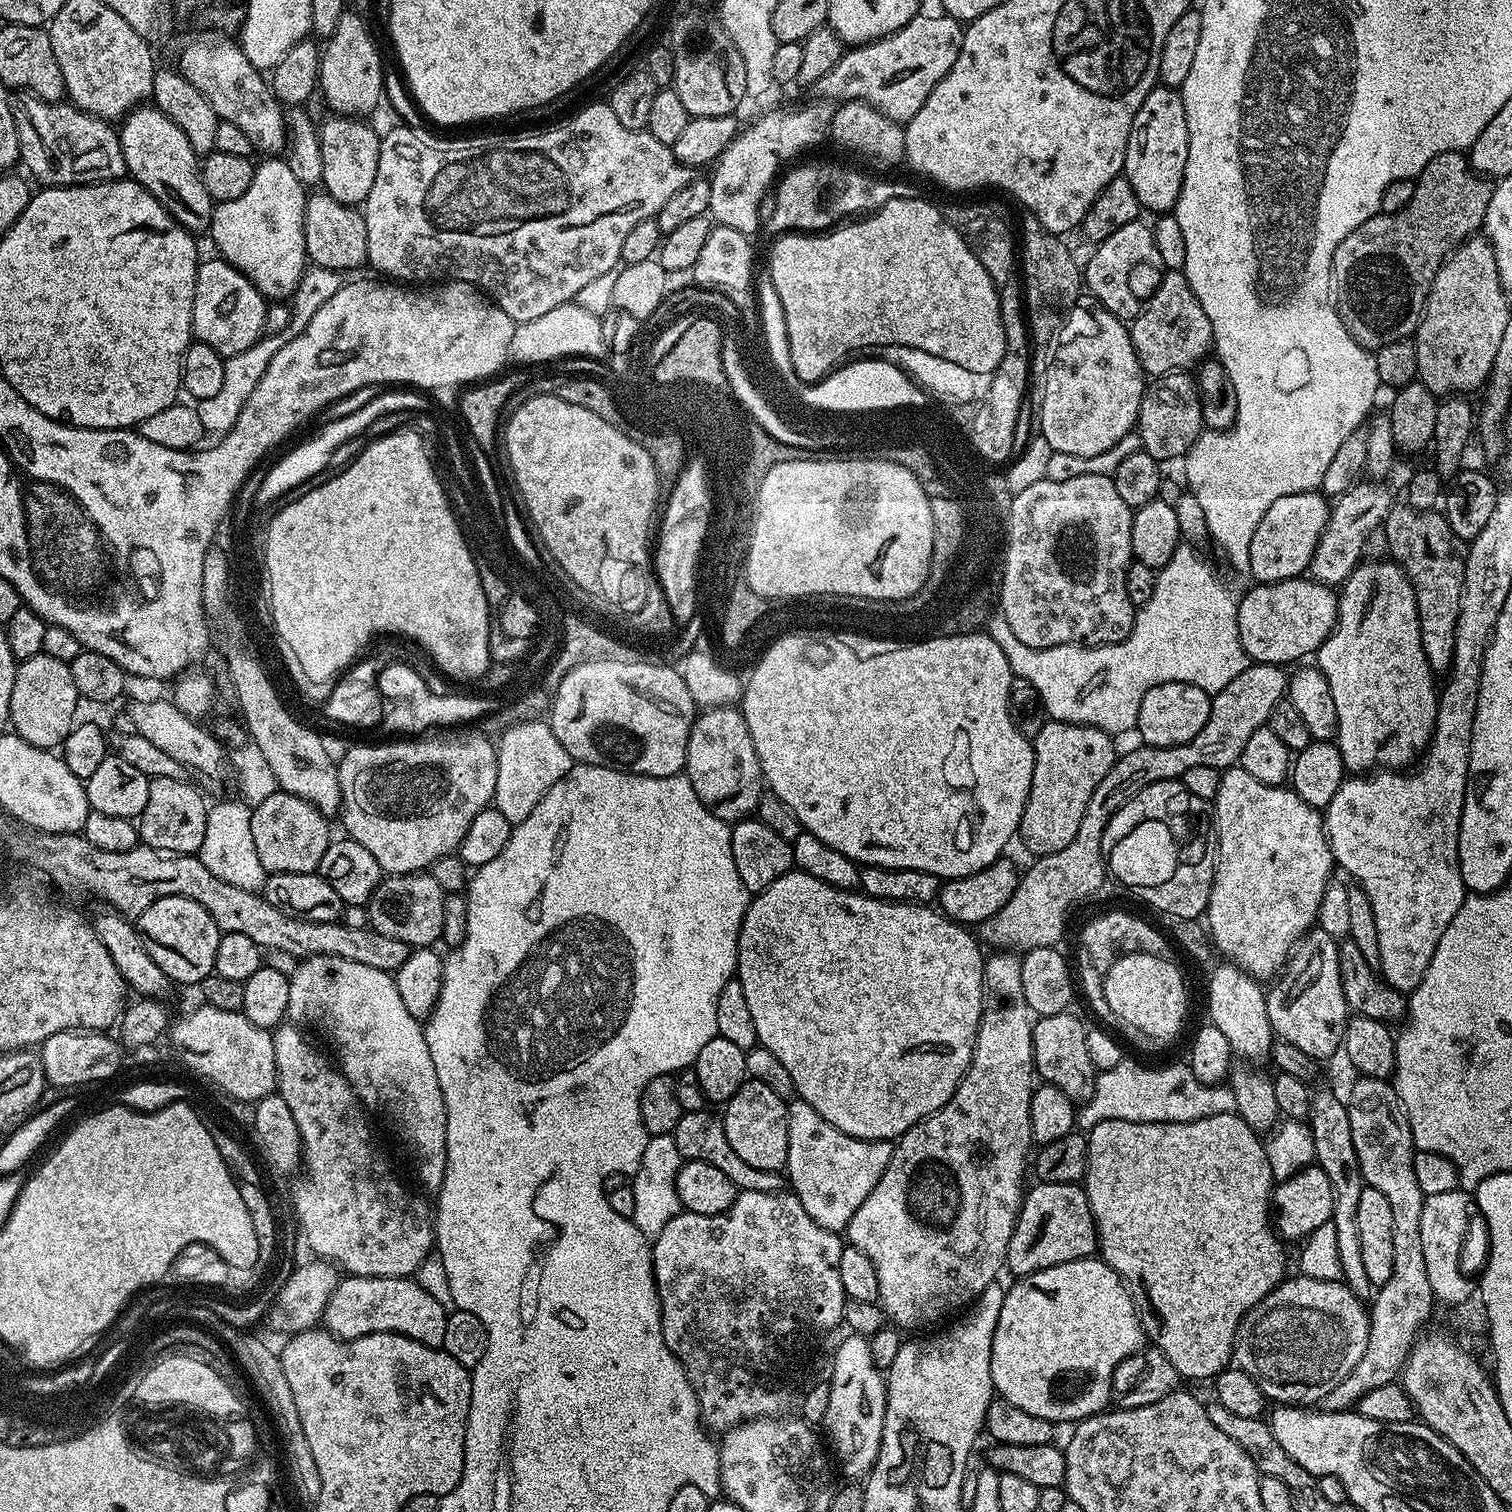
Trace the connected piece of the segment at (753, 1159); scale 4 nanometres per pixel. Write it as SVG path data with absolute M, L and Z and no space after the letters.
M745 1079L744 1085L723 1105L722 1119L726 1142L734 1146L738 1158L750 1162L750 1166L758 1166L758 1170L771 1172L780 1172L787 1165L788 1104L785 1097L774 1094L766 1082Z

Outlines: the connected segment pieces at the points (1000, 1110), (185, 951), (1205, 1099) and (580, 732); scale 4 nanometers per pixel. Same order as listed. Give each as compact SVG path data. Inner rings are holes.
M996 950L991 955L984 962L984 1009L980 1015L980 1025L976 1035L976 1045L972 1051L972 1061L966 1074L954 1090L950 1102L946 1102L946 1106L942 1106L932 1116L926 1117L910 1130L906 1130L903 1136L895 1141L892 1157L882 1174L882 1178L878 1178L878 1186L874 1186L874 1190L870 1190L870 1194L866 1194L866 1202L862 1202L862 1206L858 1206L858 1210L854 1210L854 1218L850 1218L846 1229L847 1243L851 1247L862 1250L862 1254L866 1254L866 1258L870 1258L870 1262L874 1262L874 1270L878 1273L879 1307L885 1317L900 1330L905 1330L904 1328L931 1329L928 1328L931 1324L946 1319L951 1312L956 1312L959 1308L964 1307L967 1309L976 1297L982 1294L982 1290L986 1290L986 1286L997 1283L999 1276L996 1275L999 1274L1000 1268L1002 1272L1008 1259L1010 1238L1020 1213L1020 1204L1024 1200L1026 1191L1024 1171L1027 1168L1029 1171L1030 1153L1034 1148L1032 1119L1030 1118L1030 1098L1034 1087L1034 1065L1032 1063L1032 1025L1034 1020L1028 1010L1026 994L1022 994L1021 957L1011 950Z
M181 896L158 898L158 902L146 906L146 910L135 917L134 923L150 958L158 962L169 981L176 983L177 980L180 984L196 986L215 973L218 942L222 933L214 918L210 918L210 914L206 914L198 902Z
M1125 1058L1118 1066L1097 1075L1094 1098L1079 1109L1078 1124L1084 1130L1090 1130L1100 1120L1185 1124L1198 1118L1235 1111L1231 1087L1198 1082L1187 1063L1172 1064L1169 1068L1143 1068L1131 1058Z
M587 661L569 670L551 701L550 723L554 738L562 742L566 754L581 764L604 764L607 768L633 771L641 776L678 776L688 762L688 743L698 706L686 690L675 667L648 662ZM632 736L636 739L636 757L632 760Z

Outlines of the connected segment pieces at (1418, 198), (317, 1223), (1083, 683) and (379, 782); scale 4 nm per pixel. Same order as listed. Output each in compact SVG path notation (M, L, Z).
M1443 152L1434 157L1415 177L1416 189L1410 206L1397 212L1371 216L1358 230L1346 234L1334 250L1332 282L1336 309L1350 334L1363 348L1375 350L1390 342L1407 340L1420 325L1424 307L1438 270L1450 253L1484 227L1486 206L1490 206L1493 185L1473 172L1464 152Z
M285 1022L272 1032L274 1042L274 1058L276 1059L276 1086L278 1095L290 1106L290 1114L294 1114L294 1122L298 1126L300 1135L300 1146L302 1149L302 1168L308 1171L308 1180L300 1184L292 1192L292 1200L296 1203L296 1216L300 1219L300 1228L304 1231L304 1240L308 1243L308 1248L312 1251L313 1257L327 1260L330 1264L335 1264L341 1273L350 1276L373 1276L374 1278L412 1278L415 1277L418 1266L427 1256L433 1255L436 1242L436 1229L434 1227L434 1216L430 1211L430 1204L427 1204L420 1196L411 1196L408 1188L392 1173L392 1168L388 1165L388 1160L376 1149L376 1144L372 1141L372 1128L368 1125L366 1109L360 1102L356 1091L350 1086L350 1082L344 1077L343 1072L331 1059L327 1060L310 1041L307 1040L305 1029L291 1022Z
M1187 542L1174 550L1170 562L1166 562L1166 566L1156 573L1150 602L1139 605L1132 633L1122 642L1103 644L1097 648L1086 648L1079 644L1035 648L1021 642L1014 635L1014 630L1006 630L998 646L1002 654L1006 654L1006 662L1010 662L1013 677L1030 682L1030 686L1038 690L1044 711L1051 719L1101 728L1109 734L1131 733L1135 729L1138 706L1142 706L1146 690L1154 690L1154 686L1162 686L1166 682L1186 682L1210 694L1230 686L1230 682L1234 682L1234 678L1238 678L1238 674L1242 674L1242 670L1246 670L1250 663L1238 638L1238 600L1220 581L1219 574L1196 552L1199 551Z
M452 736L449 740L422 740L426 738L396 738L393 744L360 744L352 748L344 757L339 757L338 771L340 773L340 811L339 819L344 819L347 839L358 842L358 846L366 846L374 859L378 861L381 873L394 876L405 876L411 872L423 872L431 869L434 862L443 856L451 856L457 851L470 830L470 822L478 818L483 808L493 803L498 782L498 762L496 761L496 744L484 736Z

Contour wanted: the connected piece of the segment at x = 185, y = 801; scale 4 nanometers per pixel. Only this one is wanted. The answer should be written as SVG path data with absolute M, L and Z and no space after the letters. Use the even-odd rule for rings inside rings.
M151 778L148 781L150 794L146 806L138 817L140 839L149 848L155 848L161 854L191 856L199 853L206 833L209 805L204 804L204 796L188 784L187 779Z

